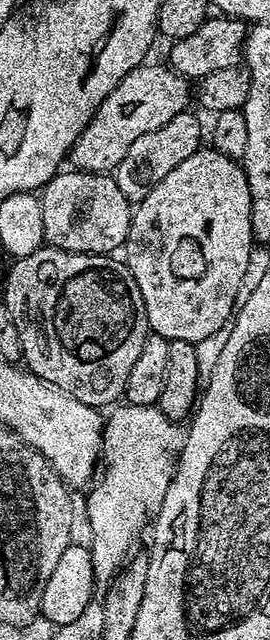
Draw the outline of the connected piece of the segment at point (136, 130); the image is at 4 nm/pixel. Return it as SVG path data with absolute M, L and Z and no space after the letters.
M141 65L134 68L118 85L114 85L111 93L98 105L92 119L82 129L78 141L74 141L70 152L70 163L77 171L94 171L97 173L115 172L118 161L126 157L126 149L142 137L142 133L154 133L154 129L162 129L166 121L178 117L178 113L189 110L194 99L194 91L189 80L173 71L171 66L148 67Z

